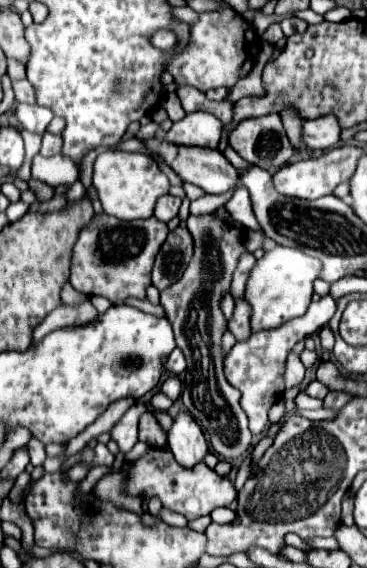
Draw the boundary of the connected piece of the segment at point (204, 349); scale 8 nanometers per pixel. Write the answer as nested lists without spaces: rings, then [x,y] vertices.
[[[224,207],[206,215],[190,215],[186,225],[194,239],[194,257],[182,279],[160,291],[160,305],[172,323],[176,345],[182,349],[188,363],[182,389],[184,407],[208,433],[212,449],[222,459],[238,459],[248,455],[252,433],[248,429],[248,417],[240,407],[240,391],[226,381],[222,371],[222,335],[226,331],[226,319],[220,301],[230,293],[240,255],[248,253],[244,247],[244,229],[232,221]]]

